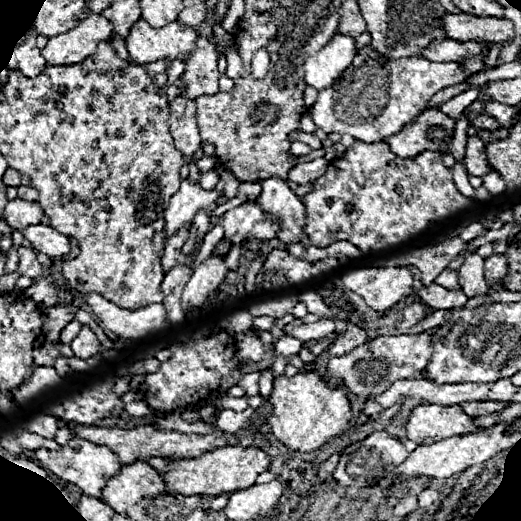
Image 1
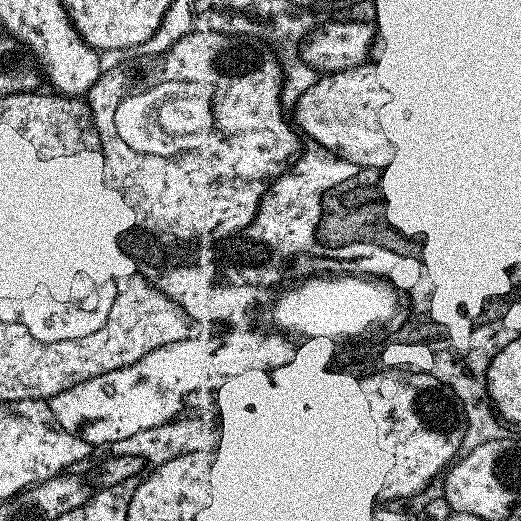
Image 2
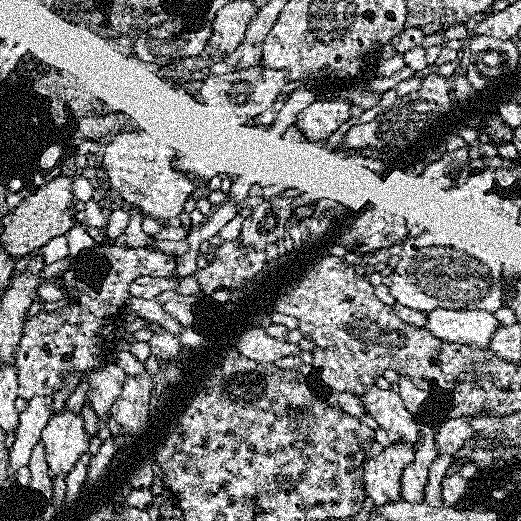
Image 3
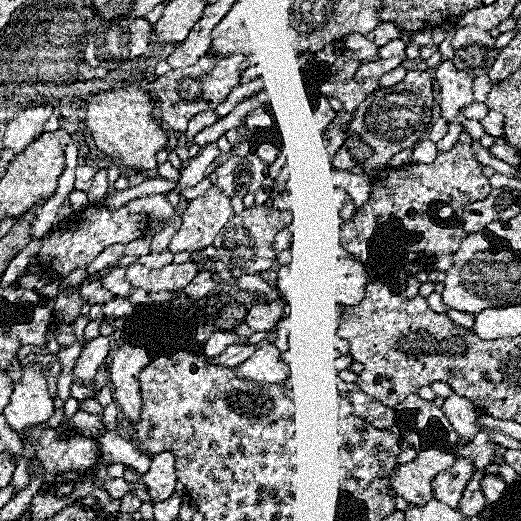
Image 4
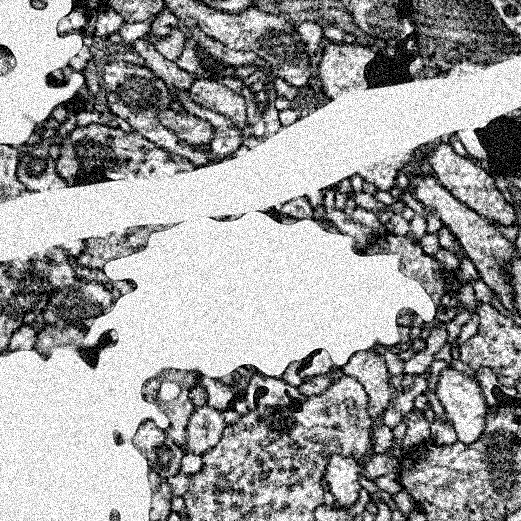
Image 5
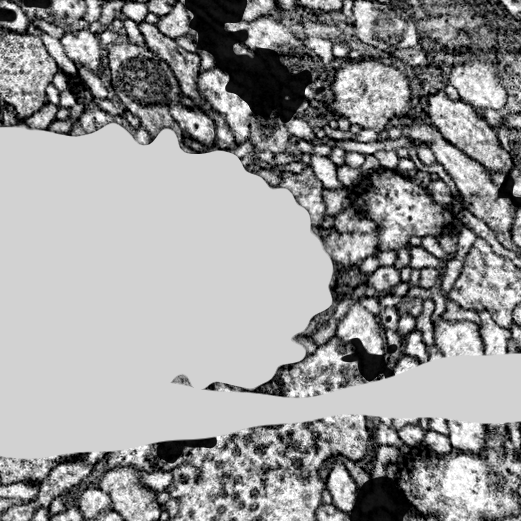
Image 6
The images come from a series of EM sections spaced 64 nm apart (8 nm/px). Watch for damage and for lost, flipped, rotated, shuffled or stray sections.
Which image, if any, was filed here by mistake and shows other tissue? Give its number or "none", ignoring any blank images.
2

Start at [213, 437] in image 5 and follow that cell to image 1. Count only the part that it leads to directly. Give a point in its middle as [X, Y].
[183, 126]

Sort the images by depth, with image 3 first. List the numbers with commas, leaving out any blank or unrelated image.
3, 4, 1, 6, 5

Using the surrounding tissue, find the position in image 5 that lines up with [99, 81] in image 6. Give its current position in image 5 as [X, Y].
[93, 94]

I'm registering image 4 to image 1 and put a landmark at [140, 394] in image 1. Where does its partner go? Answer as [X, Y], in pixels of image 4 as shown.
[43, 267]

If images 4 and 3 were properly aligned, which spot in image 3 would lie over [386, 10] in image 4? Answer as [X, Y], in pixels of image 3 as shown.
[404, 16]

